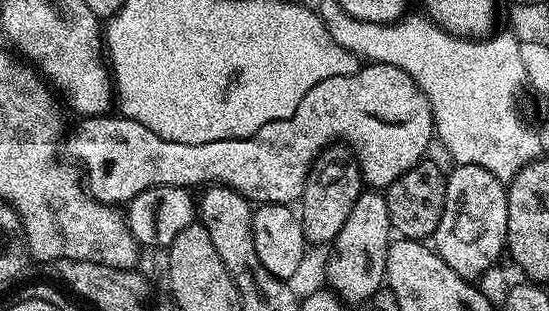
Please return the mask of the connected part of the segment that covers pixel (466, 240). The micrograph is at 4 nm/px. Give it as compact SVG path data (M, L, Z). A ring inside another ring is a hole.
M454 165L448 171L447 200L443 204L443 220L431 239L438 256L447 263L460 278L477 280L497 262L500 254L506 253L507 236L507 186L487 168Z

